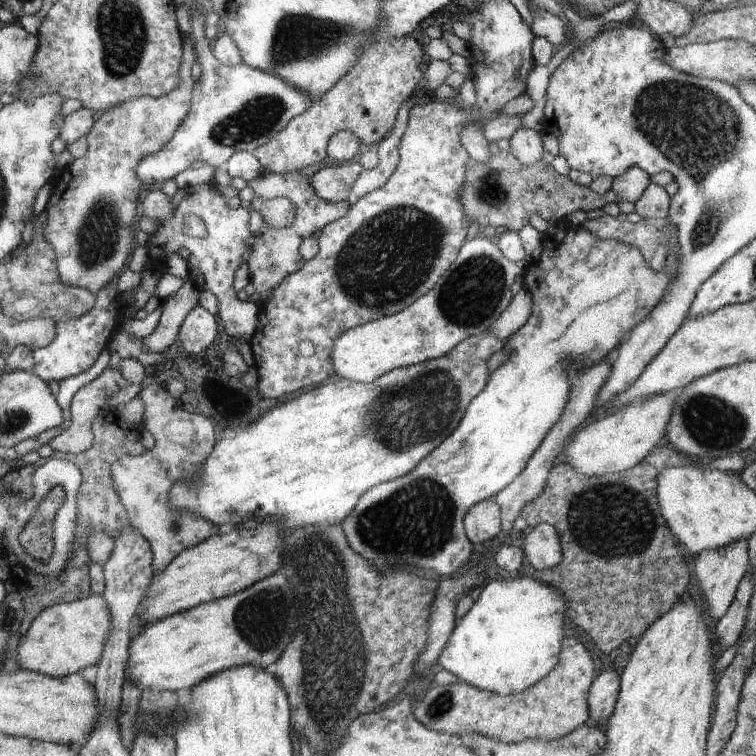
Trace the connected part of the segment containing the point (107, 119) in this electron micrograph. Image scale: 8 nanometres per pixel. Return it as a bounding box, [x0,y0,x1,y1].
[42,36,197,293]

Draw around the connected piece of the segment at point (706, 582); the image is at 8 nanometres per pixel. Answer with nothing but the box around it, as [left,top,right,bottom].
[690,540,748,622]

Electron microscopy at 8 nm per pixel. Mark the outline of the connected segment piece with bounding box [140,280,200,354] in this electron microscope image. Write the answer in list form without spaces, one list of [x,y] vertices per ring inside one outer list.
[[[188,280],[178,292],[162,300],[163,310],[158,326],[150,336],[140,338],[146,350],[158,354],[175,344],[178,341],[180,326],[190,310],[199,305],[199,299],[200,291],[194,286],[194,282]]]

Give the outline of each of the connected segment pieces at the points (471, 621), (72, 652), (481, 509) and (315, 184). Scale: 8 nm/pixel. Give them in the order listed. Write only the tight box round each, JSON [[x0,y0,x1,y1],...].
[[438,576,567,696],[16,595,112,678],[463,499,502,545],[310,160,365,202]]

